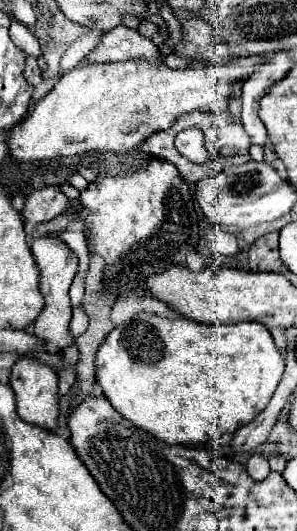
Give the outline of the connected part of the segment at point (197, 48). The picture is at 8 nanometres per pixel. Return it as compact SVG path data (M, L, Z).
M191 19L191 23L181 23L181 25L183 25L185 39L179 43L179 49L177 49L179 55L191 57L191 59L201 55L203 59L219 65L229 65L235 61L229 55L229 47L215 41L213 27L207 21Z

